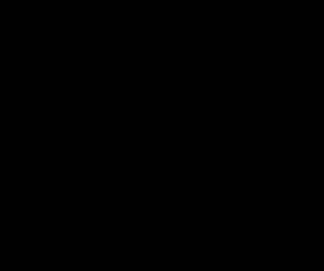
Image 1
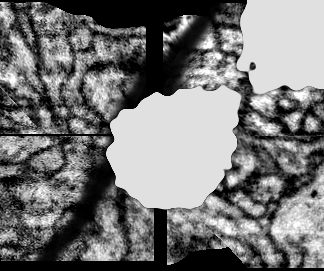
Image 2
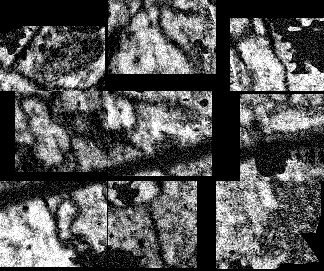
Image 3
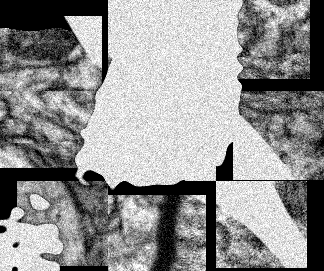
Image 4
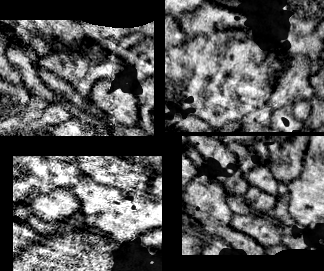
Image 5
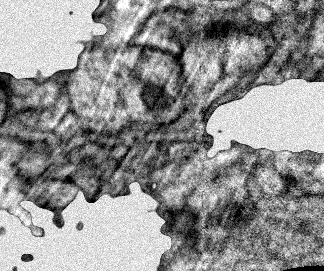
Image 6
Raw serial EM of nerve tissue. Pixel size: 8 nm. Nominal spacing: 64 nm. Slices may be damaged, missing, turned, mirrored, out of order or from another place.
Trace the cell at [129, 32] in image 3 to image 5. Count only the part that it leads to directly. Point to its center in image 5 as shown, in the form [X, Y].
[147, 58]

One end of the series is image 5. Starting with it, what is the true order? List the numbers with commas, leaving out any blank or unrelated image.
5, 6, 2, 4, 3

